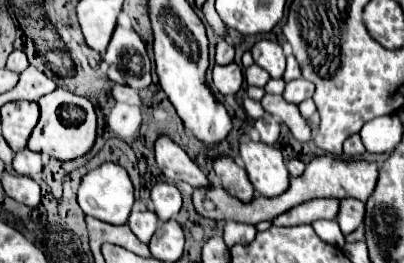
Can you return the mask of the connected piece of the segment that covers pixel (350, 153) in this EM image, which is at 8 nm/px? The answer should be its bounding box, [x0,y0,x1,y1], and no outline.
[344,134,366,158]

